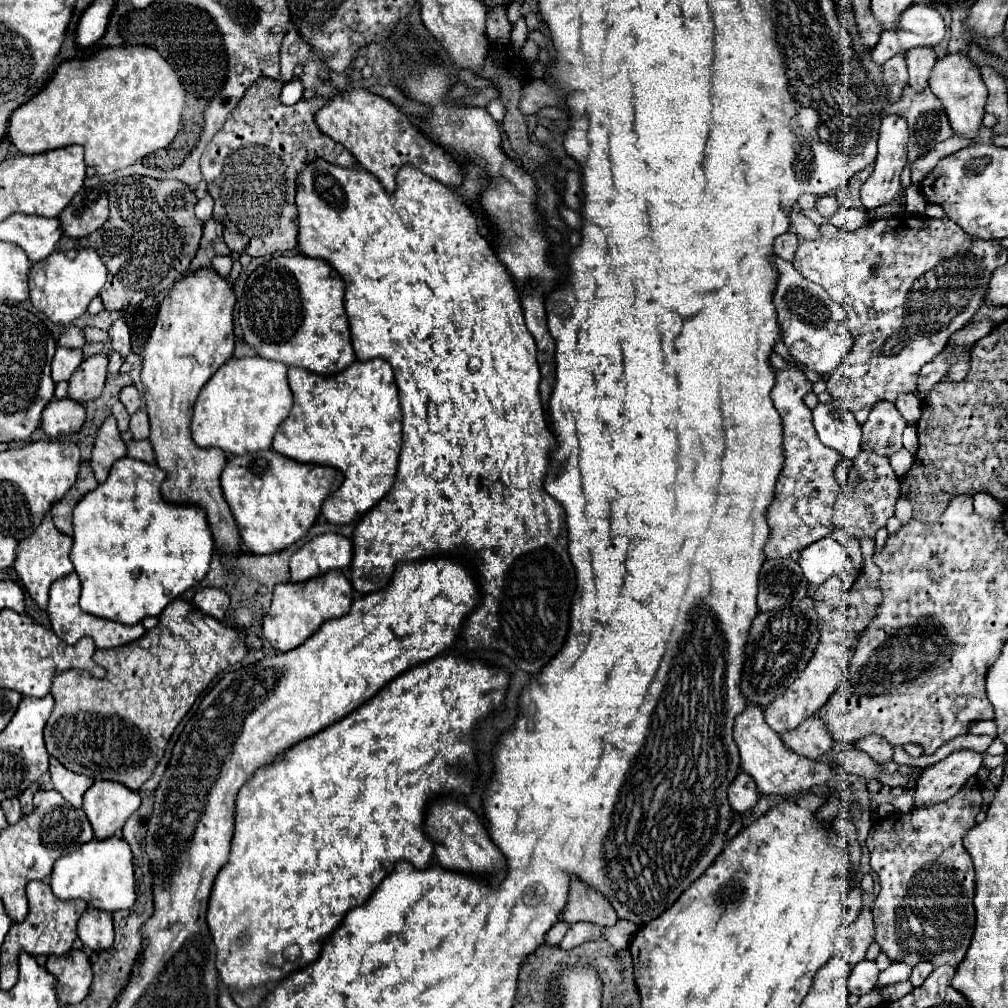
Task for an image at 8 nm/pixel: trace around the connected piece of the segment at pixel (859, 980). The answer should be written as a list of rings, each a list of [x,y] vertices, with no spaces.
[[[866,958],[860,960],[852,968],[852,972],[848,976],[848,988],[850,988],[850,992],[856,994],[856,996],[872,992],[874,986],[876,986],[876,982],[878,982],[878,972],[880,970],[878,970],[878,966],[876,966],[874,960],[866,960]]]

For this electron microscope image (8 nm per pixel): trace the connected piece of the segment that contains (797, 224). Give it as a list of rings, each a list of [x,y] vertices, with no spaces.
[[[792,208],[792,212],[790,212],[790,228],[794,234],[798,234],[806,240],[812,240],[818,236],[818,226],[808,216],[804,216],[798,208]]]

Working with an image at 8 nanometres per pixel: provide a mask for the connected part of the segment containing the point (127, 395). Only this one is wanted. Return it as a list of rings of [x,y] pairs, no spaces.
[[[124,386],[120,392],[120,402],[126,406],[130,414],[134,414],[140,408],[140,394],[134,386]]]

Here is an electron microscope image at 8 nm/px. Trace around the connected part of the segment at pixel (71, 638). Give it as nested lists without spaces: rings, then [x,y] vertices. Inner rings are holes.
[[[72,572],[60,580],[56,580],[50,586],[50,604],[48,604],[48,614],[50,614],[50,624],[54,634],[64,640],[66,644],[76,644],[80,638],[88,636],[94,640],[96,648],[112,648],[112,646],[124,646],[128,642],[138,640],[146,628],[142,624],[134,624],[134,626],[124,626],[120,622],[112,622],[112,620],[104,620],[104,618],[96,618],[96,616],[88,616],[86,612],[80,610],[78,606],[78,590],[80,590],[80,580],[78,576]]]

